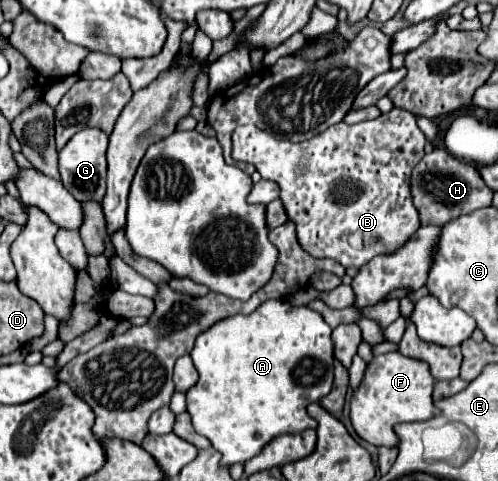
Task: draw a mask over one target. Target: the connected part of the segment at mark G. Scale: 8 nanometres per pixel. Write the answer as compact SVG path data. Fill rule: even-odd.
M82 129L78 131L62 149L60 149L60 175L64 187L78 199L78 201L102 201L106 189L106 145L108 135L100 129Z

